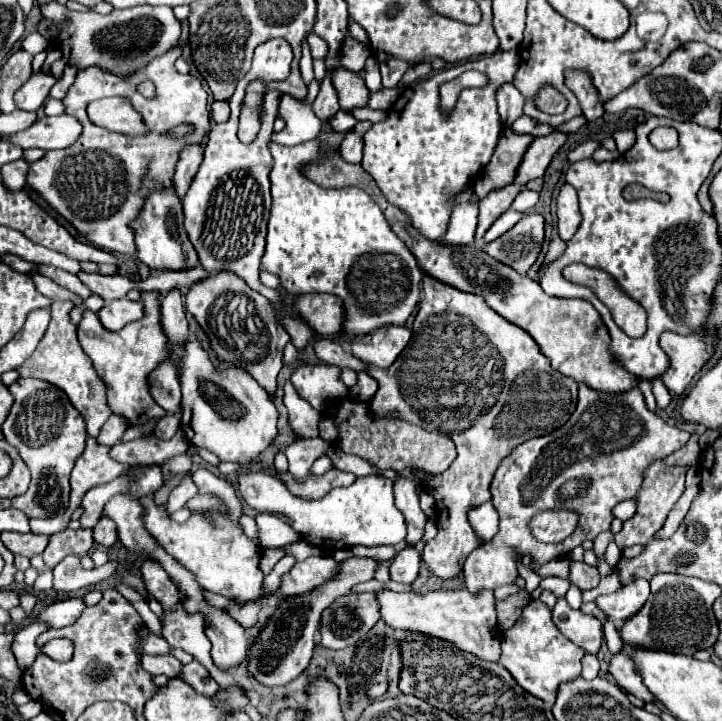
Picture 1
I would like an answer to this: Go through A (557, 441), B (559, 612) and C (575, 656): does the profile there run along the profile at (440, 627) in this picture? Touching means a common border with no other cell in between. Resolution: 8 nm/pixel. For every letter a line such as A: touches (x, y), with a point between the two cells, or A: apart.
A: touches (478, 590)
B: apart
C: touches (500, 647)

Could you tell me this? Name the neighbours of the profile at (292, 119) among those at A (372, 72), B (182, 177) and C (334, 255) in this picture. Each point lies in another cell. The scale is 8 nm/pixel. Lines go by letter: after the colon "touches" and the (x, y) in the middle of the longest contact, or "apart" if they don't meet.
A: apart
B: apart
C: touches (293, 143)

